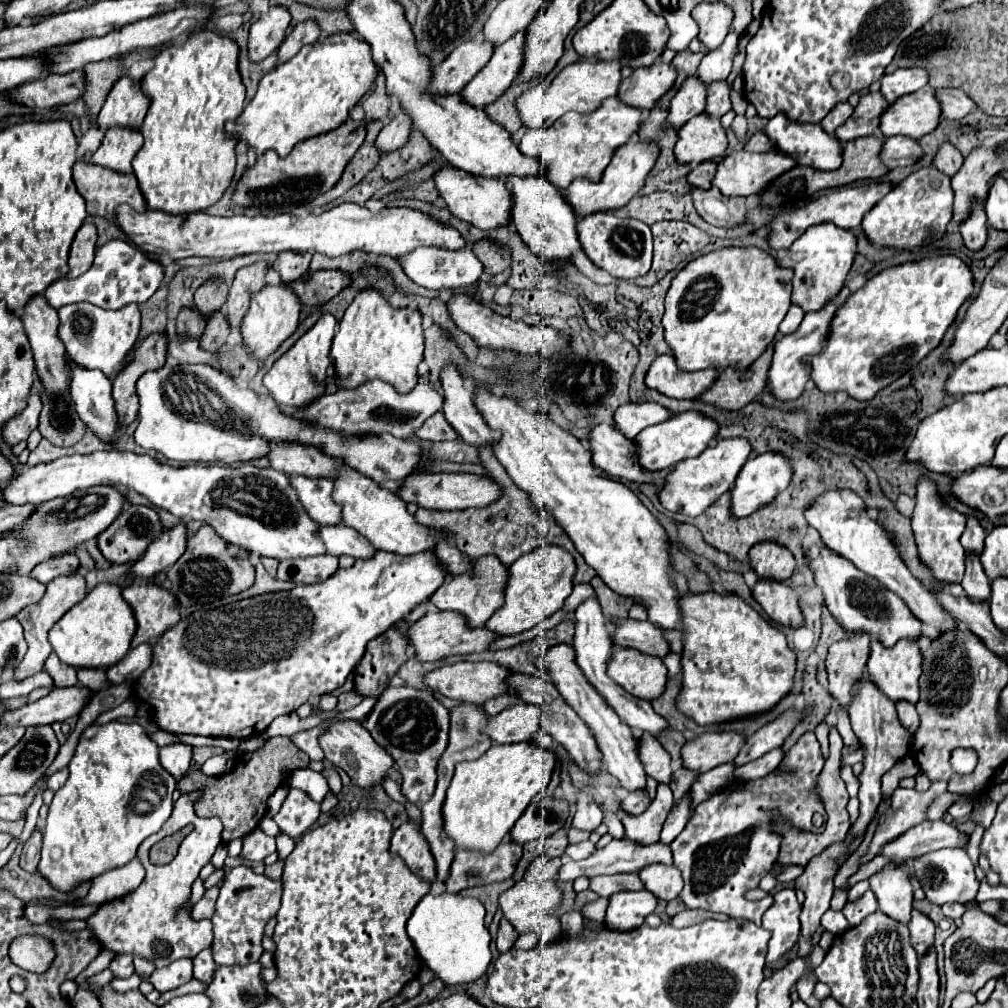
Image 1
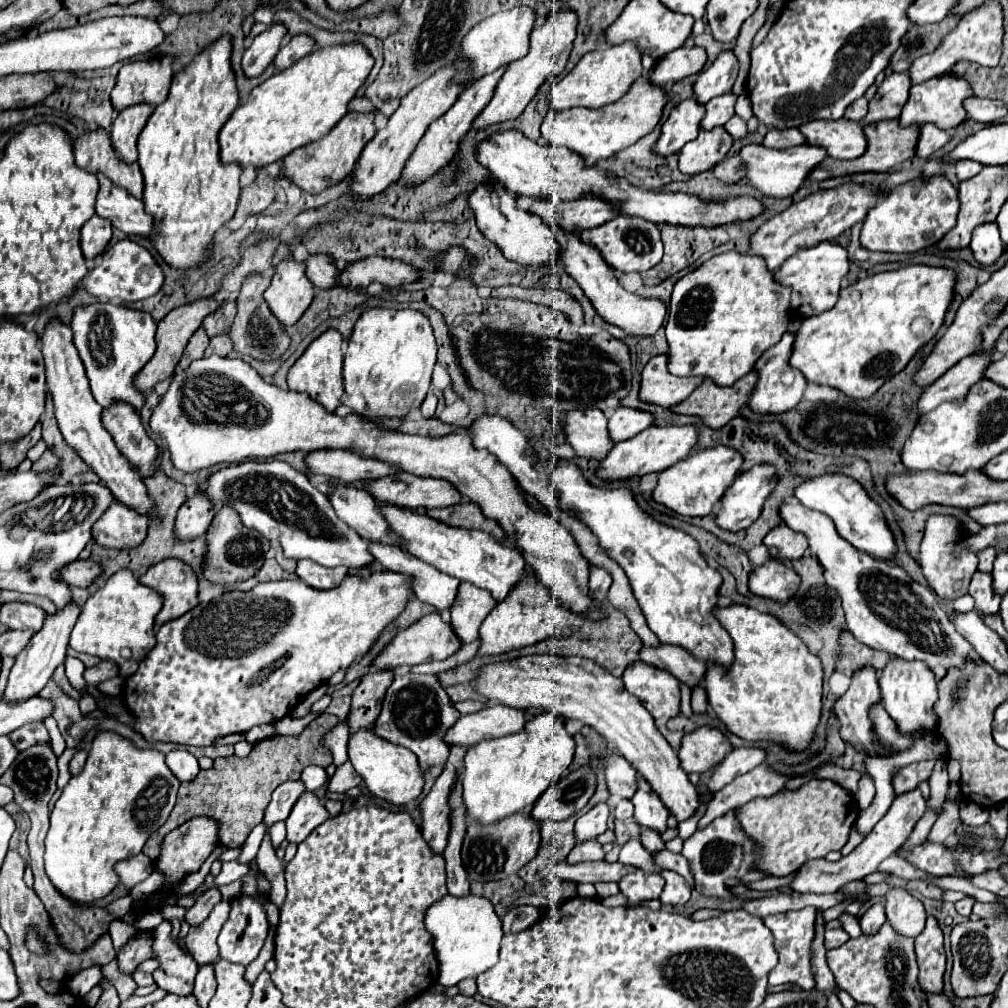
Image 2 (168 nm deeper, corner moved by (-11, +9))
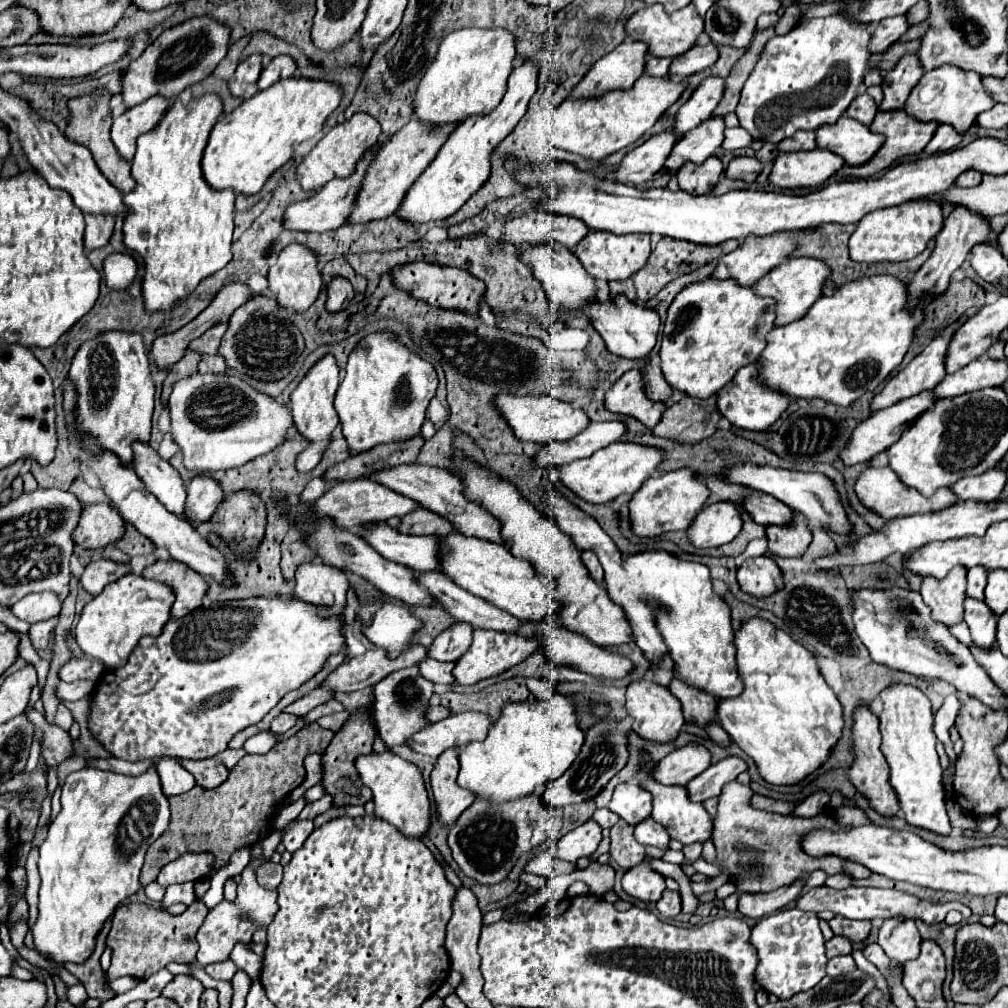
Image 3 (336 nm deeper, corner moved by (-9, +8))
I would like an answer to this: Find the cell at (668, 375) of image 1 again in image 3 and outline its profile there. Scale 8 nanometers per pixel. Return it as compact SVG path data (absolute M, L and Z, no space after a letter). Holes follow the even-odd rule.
M641 370L625 372L607 392L605 406L611 412L635 416L649 428L661 420L661 414L667 408L661 406L661 402L649 402L649 398L645 398L645 390L641 390Z

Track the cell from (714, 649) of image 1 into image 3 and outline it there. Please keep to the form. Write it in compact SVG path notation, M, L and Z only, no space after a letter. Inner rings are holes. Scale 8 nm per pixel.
M745 620L735 630L733 644L745 690L739 698L717 700L719 724L755 760L767 782L795 784L817 770L839 740L843 728L841 704L821 676L811 652L769 620Z

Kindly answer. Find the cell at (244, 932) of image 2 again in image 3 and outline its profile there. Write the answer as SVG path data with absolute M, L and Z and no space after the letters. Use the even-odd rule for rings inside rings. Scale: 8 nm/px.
M241 942L237 946L233 946L229 958L235 962L235 966L243 972L247 972L251 976L253 982L259 982L261 980L261 956L257 956L253 950L251 950L251 942Z

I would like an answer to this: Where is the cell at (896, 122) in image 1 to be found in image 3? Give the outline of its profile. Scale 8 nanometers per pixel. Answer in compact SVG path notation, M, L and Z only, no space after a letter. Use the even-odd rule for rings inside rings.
M937 68L933 72L927 72L921 76L921 82L911 90L907 102L905 102L905 112L915 118L915 120L921 120L921 122L939 122L939 124L949 124L953 126L957 132L967 132L969 126L975 122L977 114L989 110L995 102L991 100L991 96L983 90L983 84L981 84L981 76L977 72L967 72L967 70L957 70L957 68ZM925 82L935 82L939 88L939 92L929 100L929 102L923 102L919 98L919 88L921 84Z

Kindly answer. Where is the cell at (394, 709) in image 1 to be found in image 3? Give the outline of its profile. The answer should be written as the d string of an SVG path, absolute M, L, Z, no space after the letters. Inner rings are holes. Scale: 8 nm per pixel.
M403 668L387 678L383 678L373 688L373 718L377 726L377 736L385 744L387 750L393 750L397 746L405 746L405 742L415 734L417 730L423 730L431 722L425 722L425 710L429 710L429 698L433 696L433 682L425 680L419 674L419 668Z

